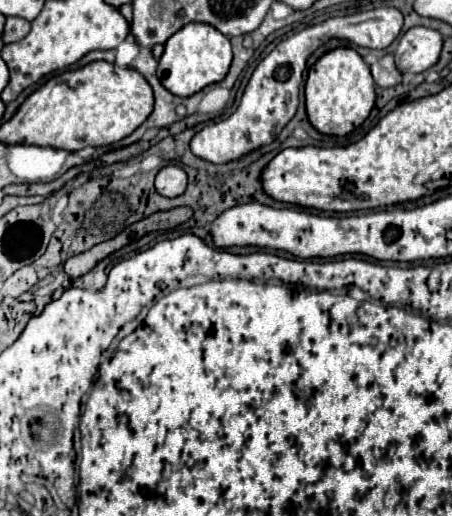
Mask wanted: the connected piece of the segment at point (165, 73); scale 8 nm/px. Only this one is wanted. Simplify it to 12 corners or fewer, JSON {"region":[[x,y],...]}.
{"region":[[203,22],[167,42],[157,76],[175,96],[221,82],[229,38]]}

